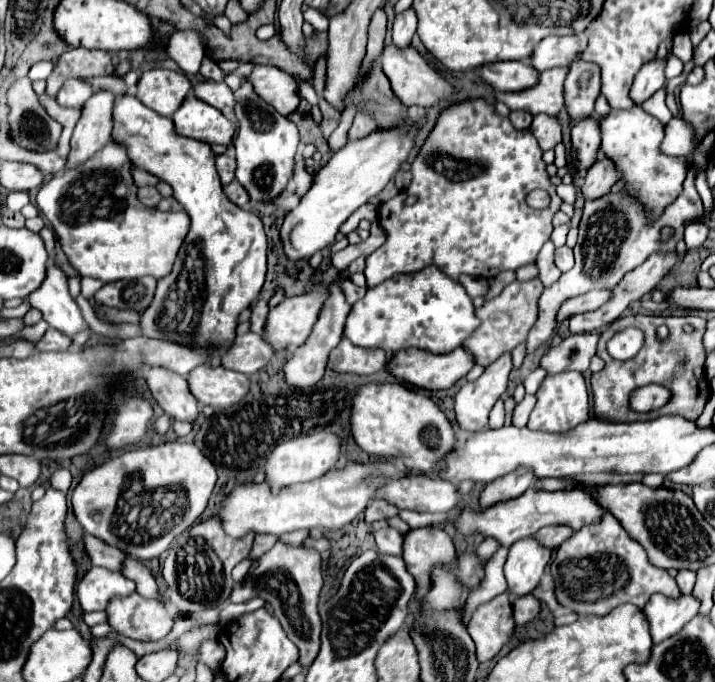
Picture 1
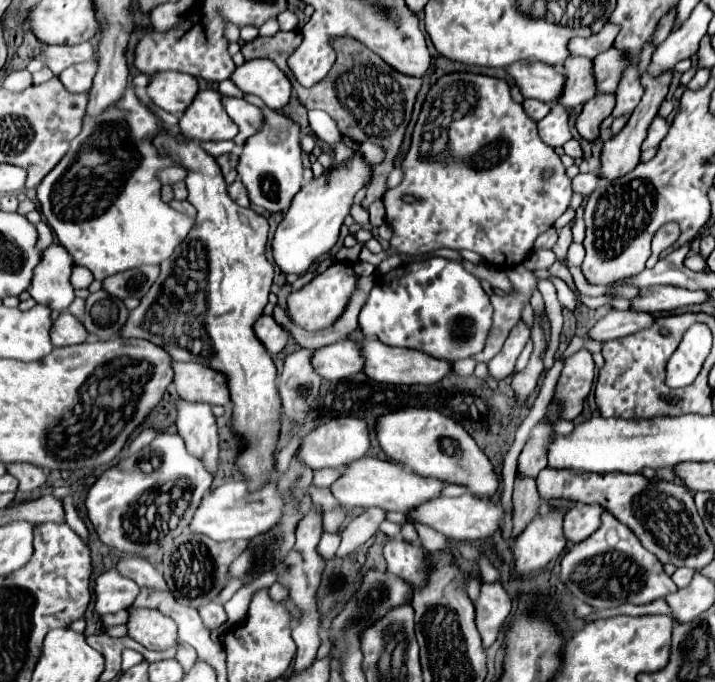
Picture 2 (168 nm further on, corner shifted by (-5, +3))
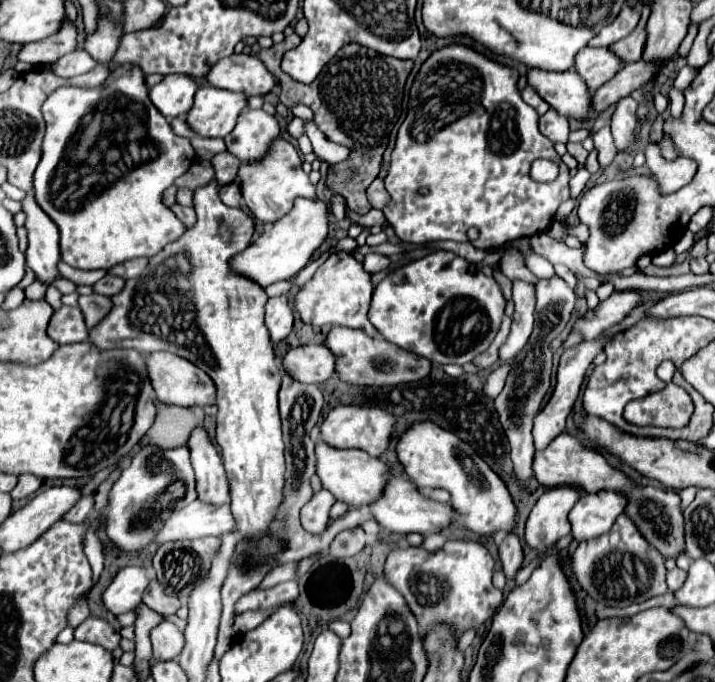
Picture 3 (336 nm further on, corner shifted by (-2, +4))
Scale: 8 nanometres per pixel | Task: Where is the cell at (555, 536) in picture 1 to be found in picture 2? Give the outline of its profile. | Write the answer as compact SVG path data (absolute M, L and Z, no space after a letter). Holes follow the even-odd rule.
M584 505L582 507L570 507L564 515L564 537L570 543L578 543L592 535L594 529L600 527L600 515L602 507L598 505Z

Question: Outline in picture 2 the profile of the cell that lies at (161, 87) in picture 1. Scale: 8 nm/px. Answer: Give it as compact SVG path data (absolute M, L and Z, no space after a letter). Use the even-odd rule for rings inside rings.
M160 71L150 77L148 85L148 97L154 101L154 105L174 115L182 115L186 111L196 91L196 77L178 71Z

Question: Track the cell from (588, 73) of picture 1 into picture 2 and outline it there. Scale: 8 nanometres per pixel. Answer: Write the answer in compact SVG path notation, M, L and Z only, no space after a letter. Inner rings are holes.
M614 47L596 55L596 59L592 61L596 93L602 93L602 95L614 93L618 87L618 79L622 75L622 67L626 67L626 59L622 59L622 55L614 51Z

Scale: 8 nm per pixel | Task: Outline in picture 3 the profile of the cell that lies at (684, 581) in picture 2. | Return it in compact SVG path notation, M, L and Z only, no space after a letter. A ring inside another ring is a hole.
M679 568L667 572L667 586L669 586L669 590L671 590L671 592L677 592L677 590L683 586L685 578L687 578L687 572L683 572L683 570L679 570Z

